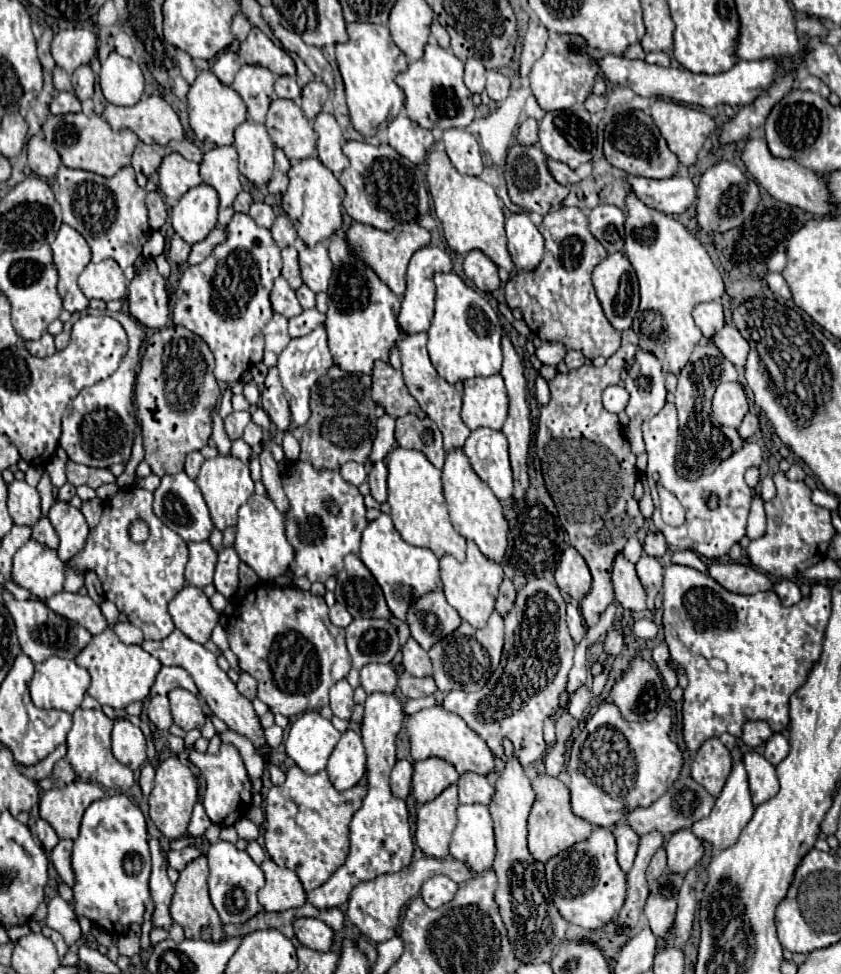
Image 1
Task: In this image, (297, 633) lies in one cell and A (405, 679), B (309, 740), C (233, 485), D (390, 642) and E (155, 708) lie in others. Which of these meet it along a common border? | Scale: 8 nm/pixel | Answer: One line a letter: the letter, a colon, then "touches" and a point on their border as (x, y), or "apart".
A: apart
B: touches (307, 711)
C: apart
D: touches (348, 653)
E: apart

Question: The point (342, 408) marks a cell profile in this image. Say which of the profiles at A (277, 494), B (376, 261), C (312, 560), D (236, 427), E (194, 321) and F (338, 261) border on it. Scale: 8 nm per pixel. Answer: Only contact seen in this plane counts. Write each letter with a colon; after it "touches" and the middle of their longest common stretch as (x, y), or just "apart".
A: apart
B: apart
C: touches (316, 468)
D: apart
E: apart
F: touches (351, 371)

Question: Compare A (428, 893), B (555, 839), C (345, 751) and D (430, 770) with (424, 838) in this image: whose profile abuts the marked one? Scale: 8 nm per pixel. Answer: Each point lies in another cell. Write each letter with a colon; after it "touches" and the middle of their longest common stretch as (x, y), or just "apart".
A: apart
B: apart
C: apart
D: touches (438, 794)

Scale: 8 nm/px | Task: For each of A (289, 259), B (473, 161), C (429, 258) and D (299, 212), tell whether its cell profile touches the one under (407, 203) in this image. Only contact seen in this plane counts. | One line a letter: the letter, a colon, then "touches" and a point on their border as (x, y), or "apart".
A: apart
B: apart
C: apart
D: touches (344, 191)

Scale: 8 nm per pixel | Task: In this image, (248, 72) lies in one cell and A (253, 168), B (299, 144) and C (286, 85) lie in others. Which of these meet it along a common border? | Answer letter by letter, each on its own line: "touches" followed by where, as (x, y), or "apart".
A: touches (256, 122)
B: touches (268, 110)
C: touches (273, 87)

